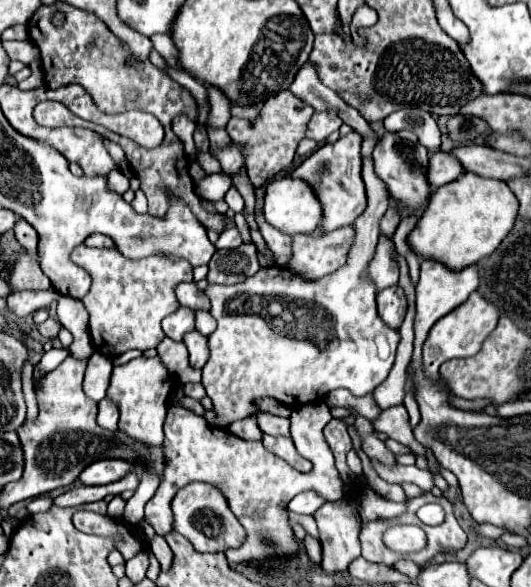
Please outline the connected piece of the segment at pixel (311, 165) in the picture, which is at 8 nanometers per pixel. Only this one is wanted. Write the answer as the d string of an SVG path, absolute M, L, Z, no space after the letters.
M349 132L341 136L333 144L323 144L307 156L293 172L293 178L303 178L305 182L311 182L311 188L315 190L315 196L319 198L319 204L323 206L323 218L321 218L321 232L327 234L331 230L355 224L355 218L363 214L367 206L365 198L365 186L361 178L361 136L355 132Z

